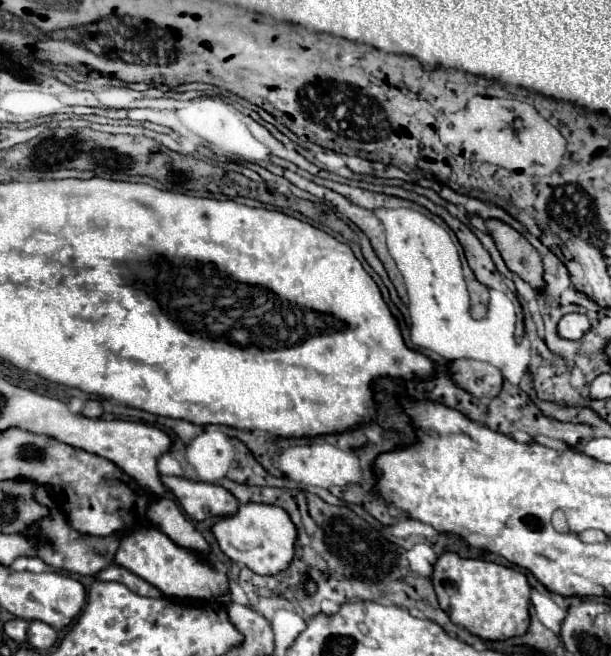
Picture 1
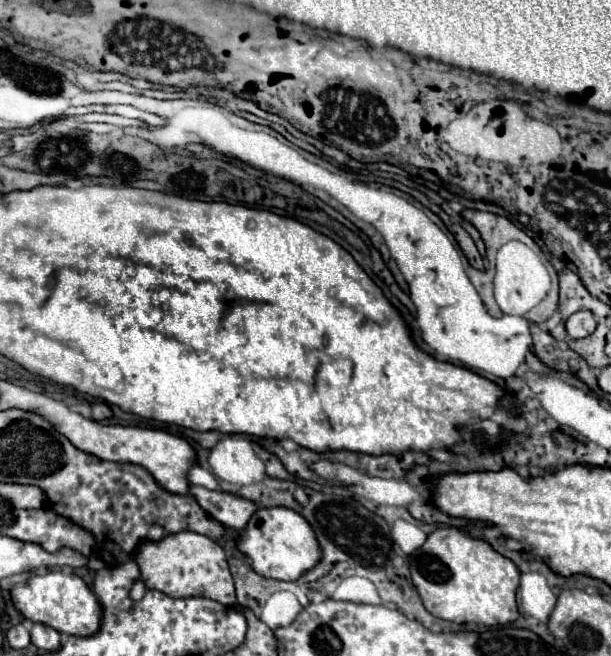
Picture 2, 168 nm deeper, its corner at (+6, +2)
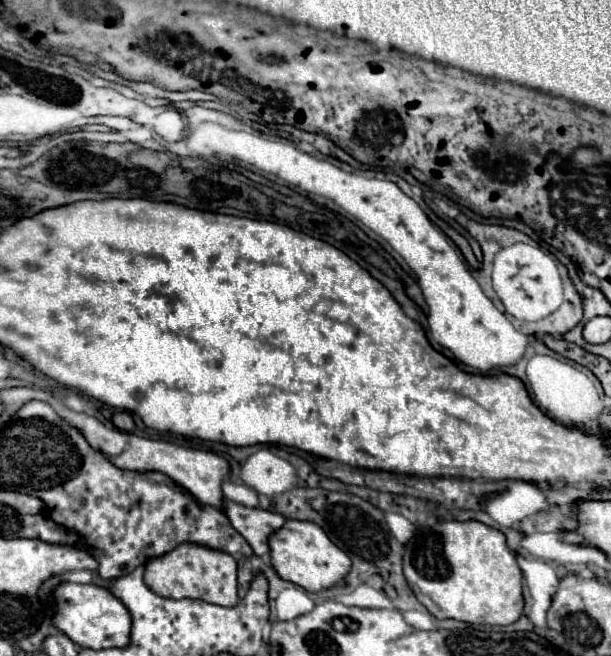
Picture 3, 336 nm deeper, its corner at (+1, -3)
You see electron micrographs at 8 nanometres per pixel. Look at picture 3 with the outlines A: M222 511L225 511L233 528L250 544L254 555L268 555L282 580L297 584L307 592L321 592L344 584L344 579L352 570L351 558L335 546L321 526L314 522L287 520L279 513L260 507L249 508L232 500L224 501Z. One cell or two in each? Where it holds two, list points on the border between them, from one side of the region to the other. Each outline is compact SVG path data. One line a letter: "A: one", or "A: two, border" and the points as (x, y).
A: two, border (287, 520), (268, 538), (269, 555)

